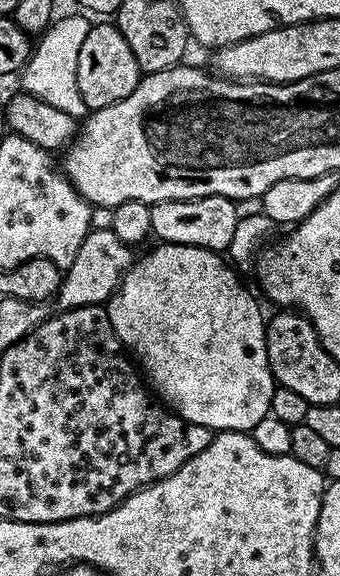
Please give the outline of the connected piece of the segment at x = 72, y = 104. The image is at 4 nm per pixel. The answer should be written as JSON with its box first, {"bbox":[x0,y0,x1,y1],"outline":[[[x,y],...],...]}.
{"bbox":[19,16,87,118],"outline":[[[65,16],[62,20],[61,17],[54,19],[51,28],[46,29],[40,39],[36,41],[29,61],[26,62],[19,76],[22,86],[25,87],[22,89],[28,95],[63,110],[63,114],[71,114],[78,118],[84,117],[87,112],[83,94],[79,94],[75,74],[75,69],[79,67],[79,46],[87,31],[84,20],[86,17],[81,16]]]}

